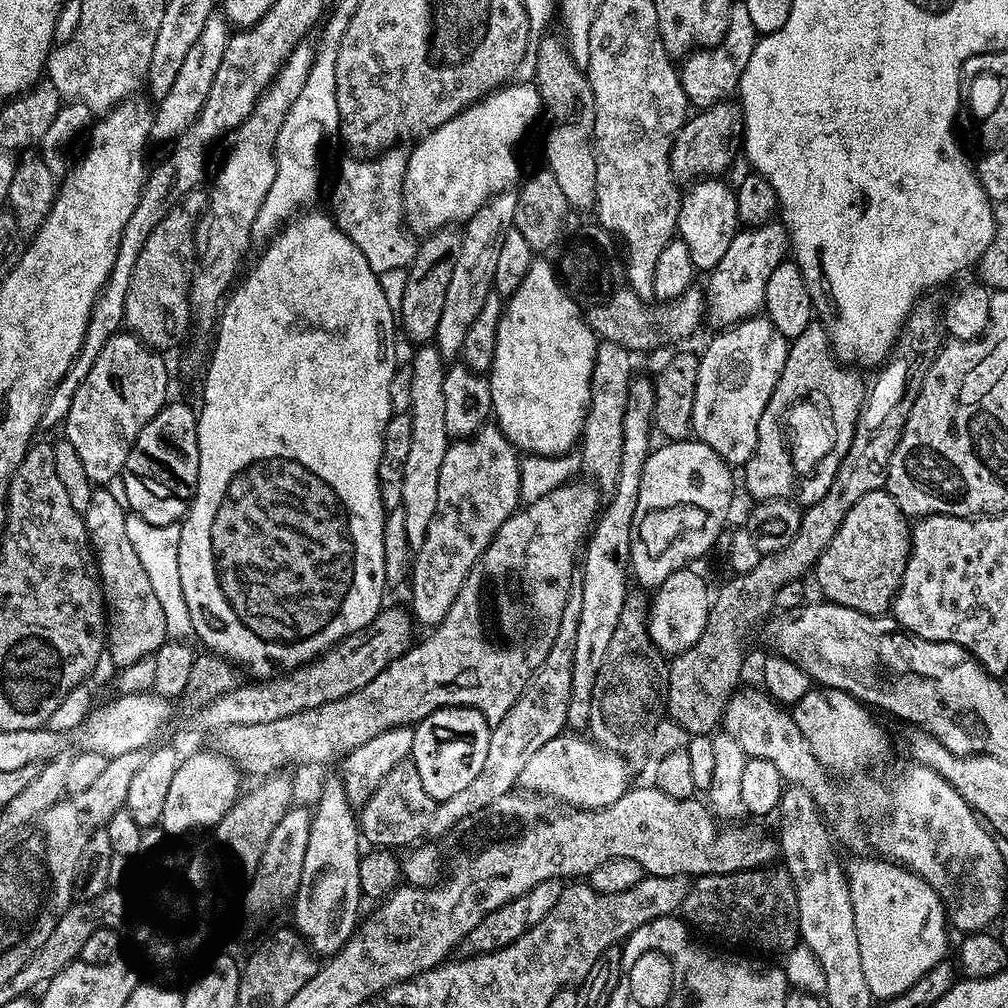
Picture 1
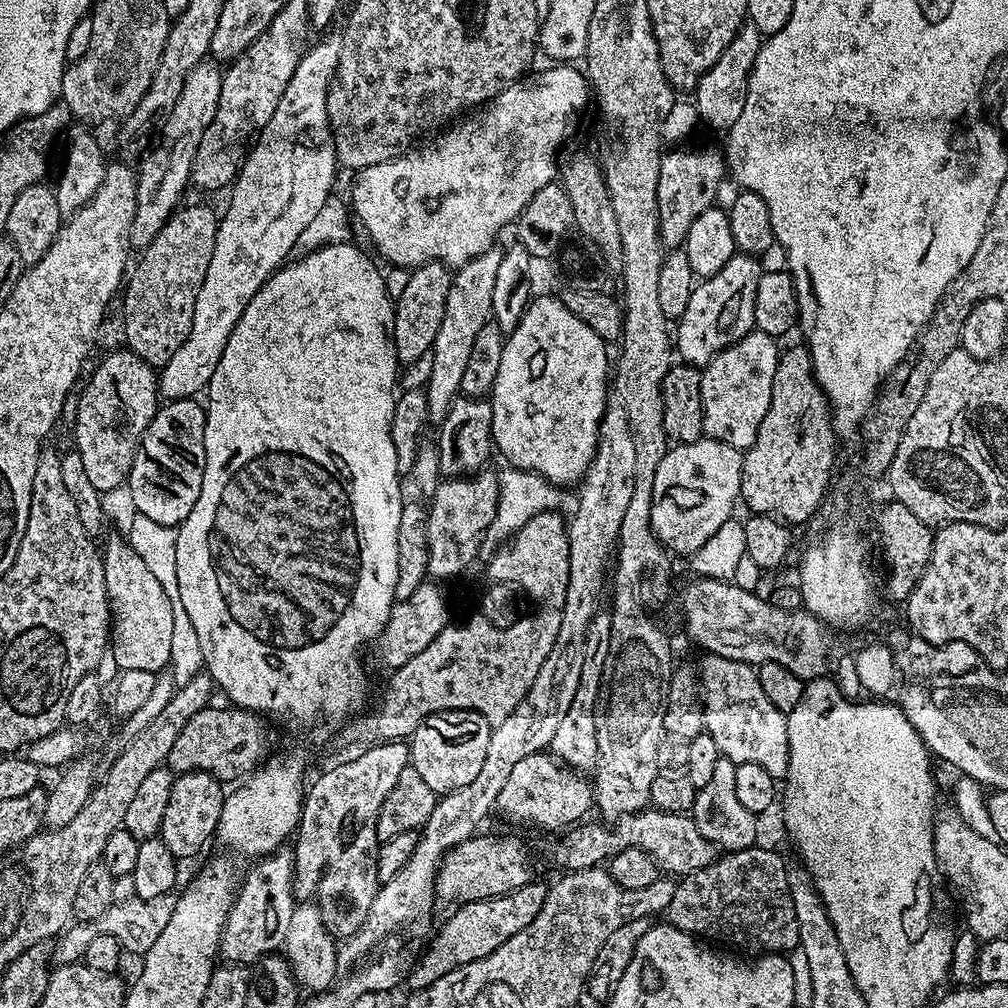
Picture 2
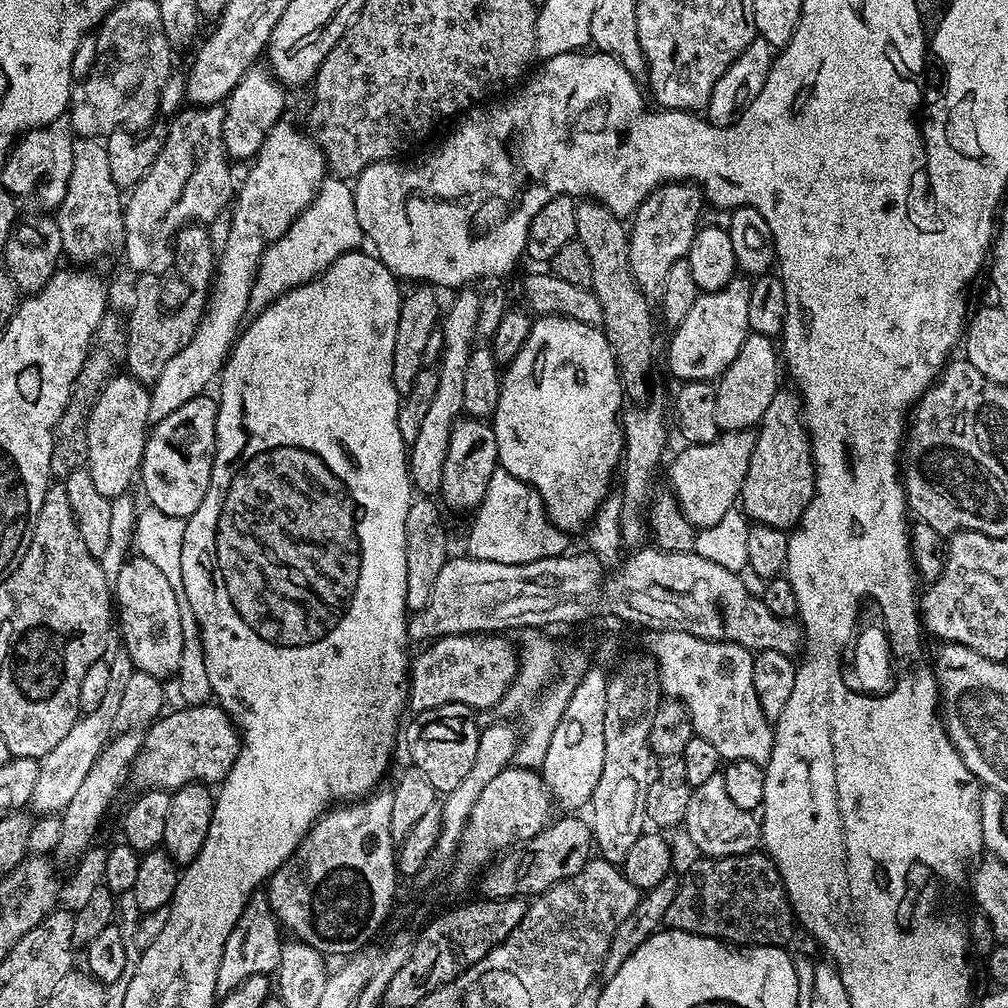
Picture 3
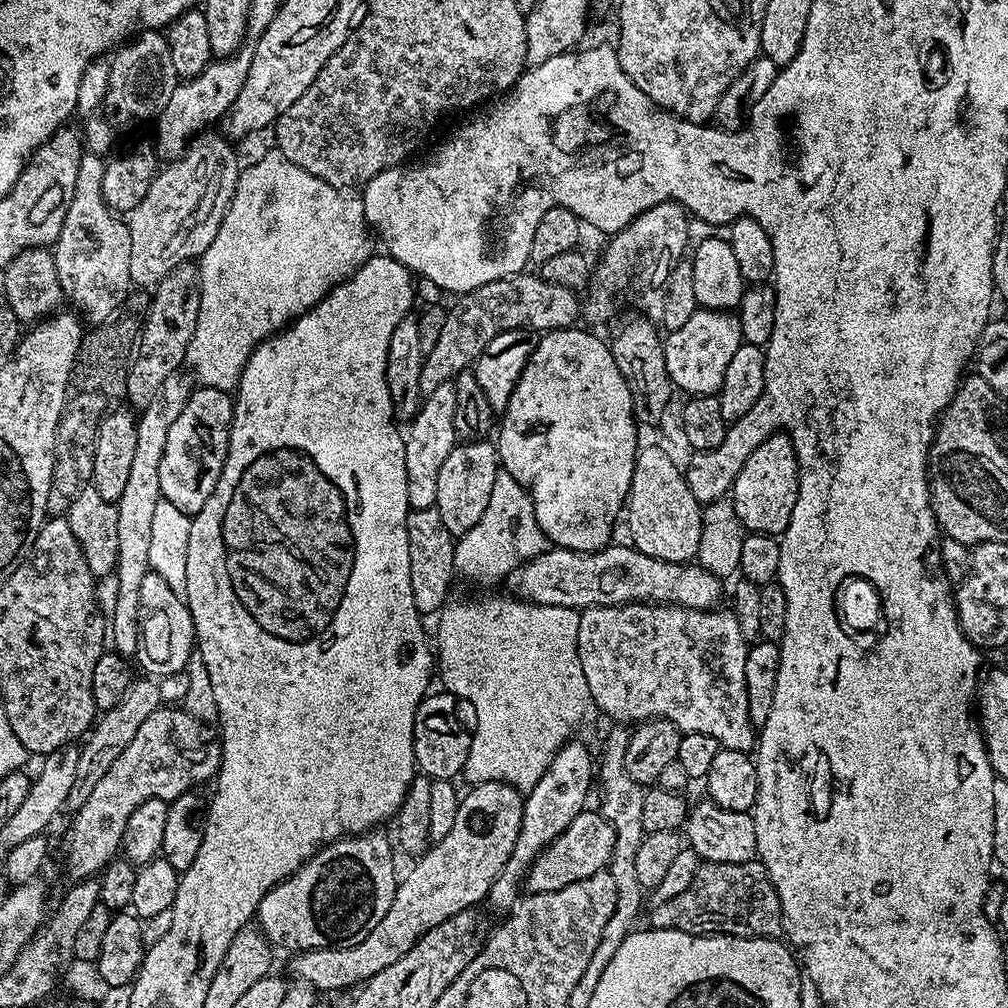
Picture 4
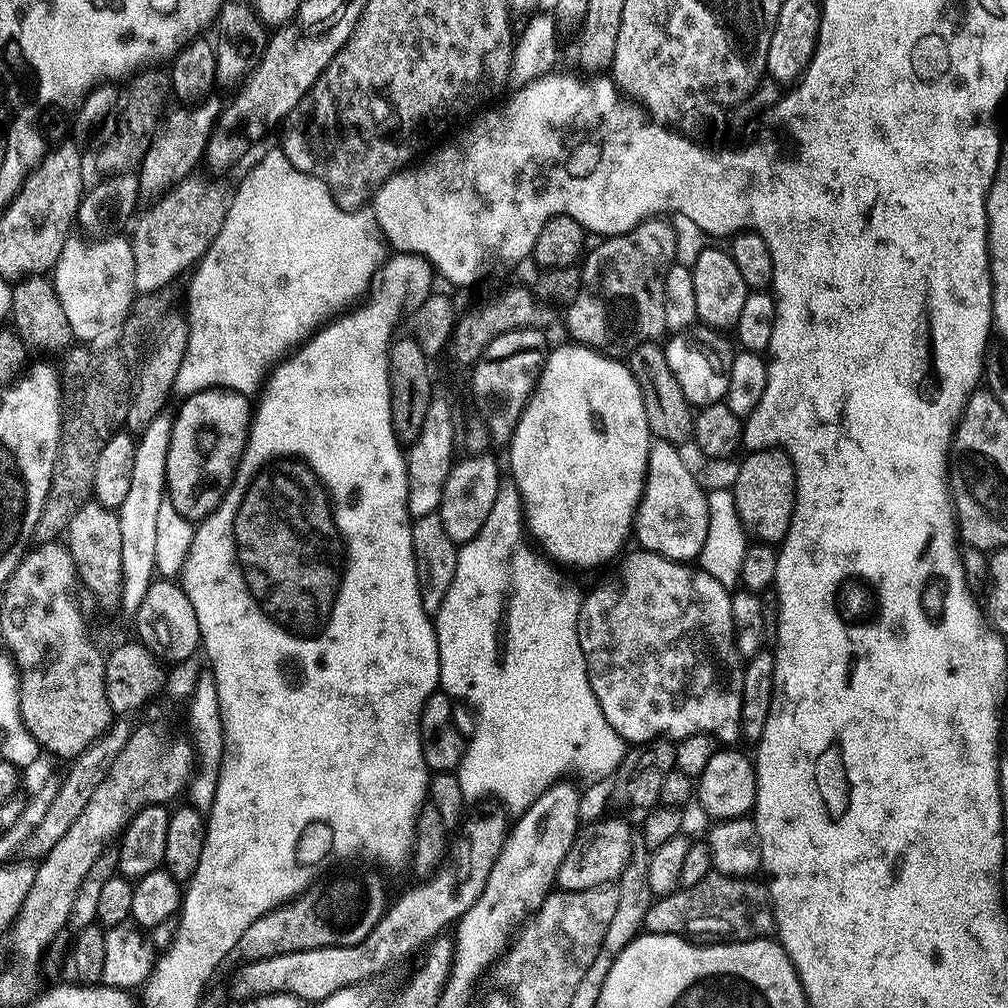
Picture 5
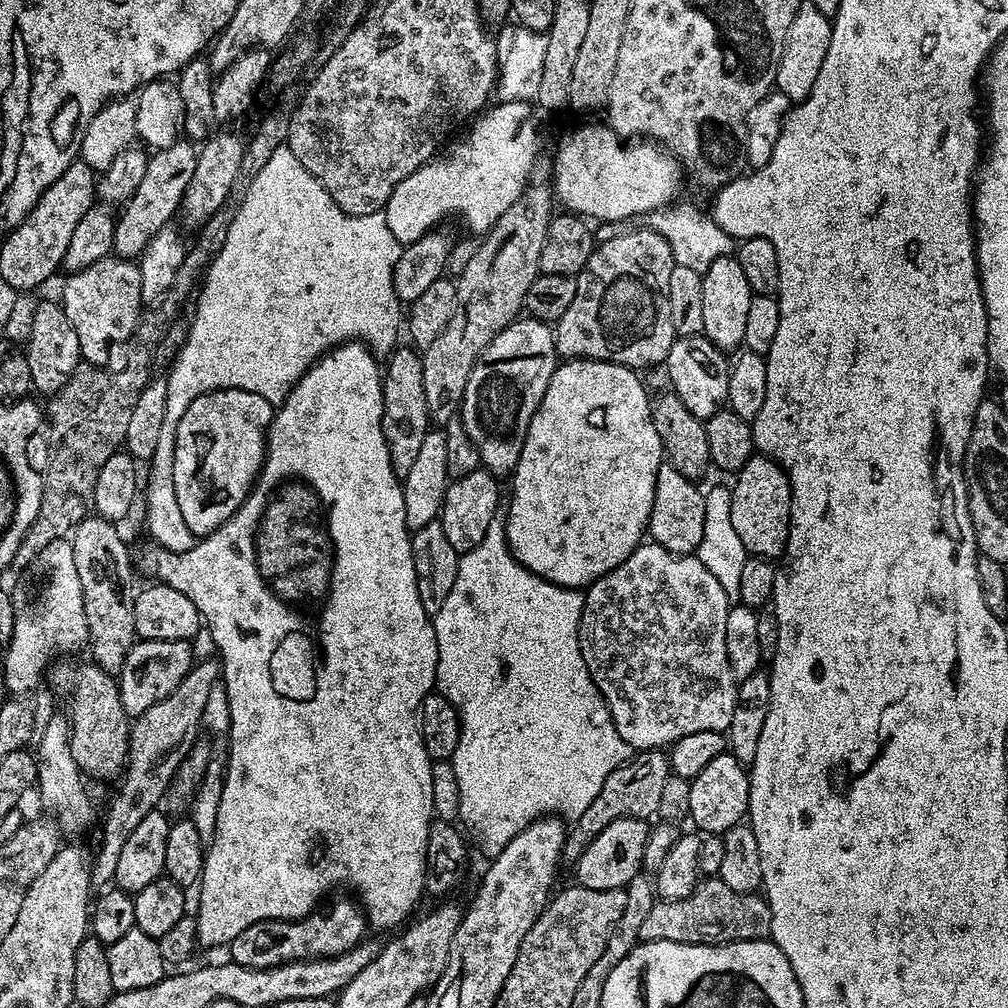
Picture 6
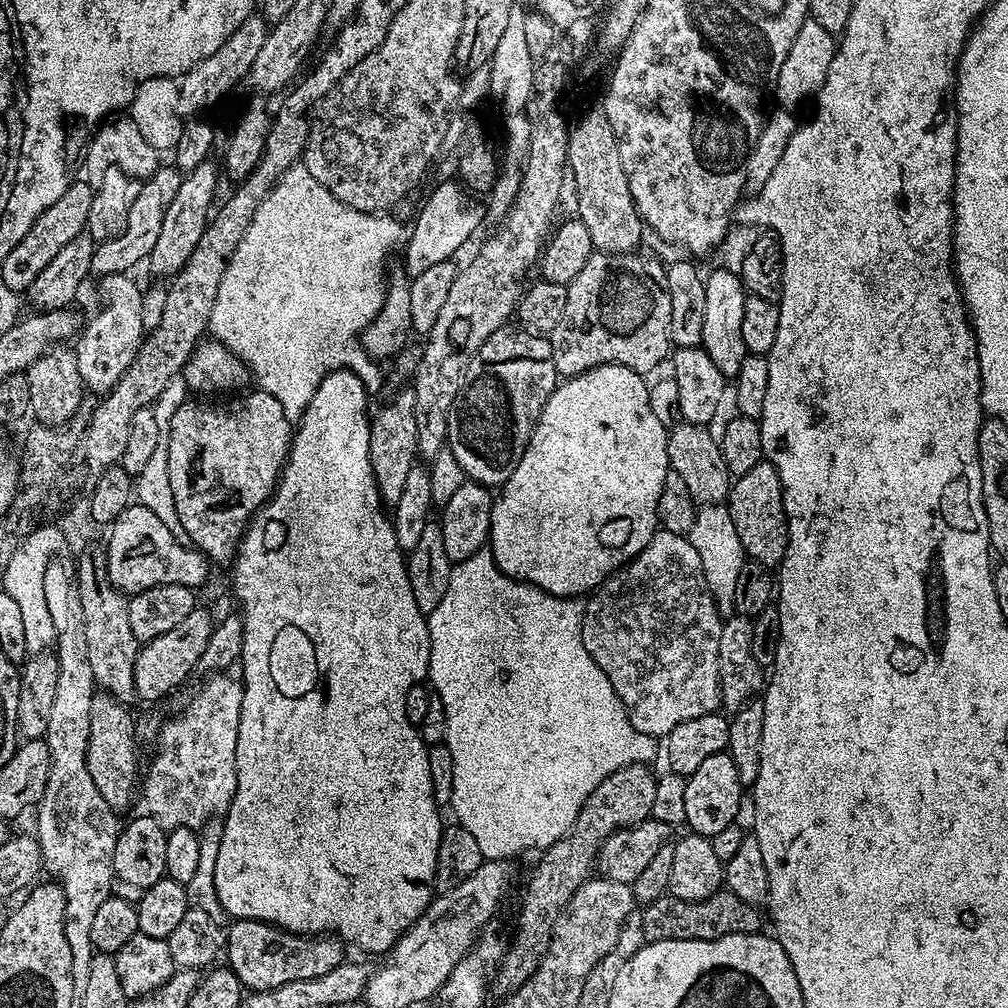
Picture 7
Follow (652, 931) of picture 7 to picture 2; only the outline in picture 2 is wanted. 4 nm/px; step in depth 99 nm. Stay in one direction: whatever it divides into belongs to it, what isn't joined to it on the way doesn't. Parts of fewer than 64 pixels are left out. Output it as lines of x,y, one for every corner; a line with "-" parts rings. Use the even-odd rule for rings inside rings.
760,847
743,848
737,852
725,851
717,855
711,864
681,875
674,890
674,898
670,898
670,906
666,910
667,923
697,938
717,936
732,944
749,944
752,948
760,948
756,950
764,954
787,954
799,948
800,927
798,917
794,915
794,898
790,898
789,865
784,864
778,853

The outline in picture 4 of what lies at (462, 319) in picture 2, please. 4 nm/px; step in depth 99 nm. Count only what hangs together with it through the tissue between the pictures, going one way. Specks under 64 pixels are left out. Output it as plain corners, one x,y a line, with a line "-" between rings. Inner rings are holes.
455,383
443,384
434,394
423,397
416,416
407,425
404,436
406,454
406,498
409,509
435,508
438,498
438,473
446,462
450,450
454,450
458,437
454,430
454,410
458,403

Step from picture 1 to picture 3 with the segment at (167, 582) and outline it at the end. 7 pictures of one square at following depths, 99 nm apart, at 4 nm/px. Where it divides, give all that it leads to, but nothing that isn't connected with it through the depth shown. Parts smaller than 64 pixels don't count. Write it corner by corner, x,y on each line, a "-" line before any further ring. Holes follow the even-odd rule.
144,506
136,513
136,526
134,535
136,535
136,549
139,555
145,556
154,566
158,566
159,572
168,579
170,587
174,589
174,598
178,602
178,618
182,618
182,658
178,662
174,673
174,681
180,687
180,696
185,705
207,704
213,699
210,678
206,674
206,658
204,657
204,647
200,637
200,623
198,618
194,618
194,606
190,606
190,597
186,594
186,586
182,586
182,542
184,541
185,521
178,516
162,514
162,510
151,506

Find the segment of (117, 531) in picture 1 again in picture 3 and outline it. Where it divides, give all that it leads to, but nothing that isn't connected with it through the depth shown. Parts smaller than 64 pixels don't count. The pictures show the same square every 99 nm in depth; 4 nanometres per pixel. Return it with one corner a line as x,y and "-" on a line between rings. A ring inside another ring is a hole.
136,554
133,555
133,560
128,560
120,569
117,570
116,576
114,572
114,604
118,609
118,636
122,639
122,647
128,651
132,659
132,666
135,671
145,672
146,674
154,675
159,678
171,677
175,673
178,662
182,658
182,618
178,618
178,602
174,598
174,589
170,587
170,582
158,570
158,566
154,566
154,562
150,562
145,556

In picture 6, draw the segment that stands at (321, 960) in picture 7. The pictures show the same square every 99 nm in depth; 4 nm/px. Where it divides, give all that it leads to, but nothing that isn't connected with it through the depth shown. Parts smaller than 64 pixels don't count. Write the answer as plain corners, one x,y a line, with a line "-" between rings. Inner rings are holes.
355,899
331,900
301,920
263,920
254,922
254,926
246,926
246,930
231,942
231,963
247,968
273,968
295,960
325,960
346,954
365,939
364,909

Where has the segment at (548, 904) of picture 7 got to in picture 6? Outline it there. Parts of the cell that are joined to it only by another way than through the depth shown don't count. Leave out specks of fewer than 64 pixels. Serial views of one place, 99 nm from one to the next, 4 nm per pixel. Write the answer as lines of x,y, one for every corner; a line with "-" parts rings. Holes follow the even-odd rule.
640,750
629,755
626,763
618,766
602,782
602,790
598,790
598,798
586,806
586,810
567,829
564,837
563,859
575,862
584,852
586,846
610,822
615,820
642,820
647,821
648,816
655,817
658,813
658,802
662,798
662,790
666,787
666,778
670,774
667,755
660,750

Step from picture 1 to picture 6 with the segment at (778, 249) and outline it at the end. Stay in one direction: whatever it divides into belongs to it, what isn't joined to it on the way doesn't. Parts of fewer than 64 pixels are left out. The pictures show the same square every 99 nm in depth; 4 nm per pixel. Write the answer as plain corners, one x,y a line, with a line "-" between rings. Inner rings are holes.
703,334
699,336
681,336
670,346
670,354
666,361
668,380
671,391
682,398
682,406
694,414
699,420
709,420
718,414
728,403
728,383
730,382
729,357
714,342
710,342

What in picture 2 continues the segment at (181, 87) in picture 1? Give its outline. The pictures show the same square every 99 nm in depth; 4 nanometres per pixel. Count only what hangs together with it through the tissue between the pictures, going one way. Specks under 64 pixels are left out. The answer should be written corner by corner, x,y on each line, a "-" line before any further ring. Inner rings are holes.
205,58
189,70
177,101
166,112
165,140
141,162
140,172
138,168
135,173
136,208
132,211
132,225
128,227
128,240
133,249
144,249
181,203
180,195
190,184
192,157
196,155
204,128
210,126
218,110
218,94
222,94
221,65
215,59

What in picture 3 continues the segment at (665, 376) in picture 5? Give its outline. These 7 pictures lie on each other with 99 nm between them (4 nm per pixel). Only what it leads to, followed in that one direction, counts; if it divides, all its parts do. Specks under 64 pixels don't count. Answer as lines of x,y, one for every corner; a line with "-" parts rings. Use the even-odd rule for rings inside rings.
584,198
577,203
576,239
586,246
594,269
590,285
592,293
602,302
604,322
602,331
612,343
616,354
616,366
620,374
622,392
629,401
644,402
649,399
648,375
652,372
652,347
656,340
652,337
652,312
650,301
644,291
637,286
630,270
628,253
628,233
625,221
597,200

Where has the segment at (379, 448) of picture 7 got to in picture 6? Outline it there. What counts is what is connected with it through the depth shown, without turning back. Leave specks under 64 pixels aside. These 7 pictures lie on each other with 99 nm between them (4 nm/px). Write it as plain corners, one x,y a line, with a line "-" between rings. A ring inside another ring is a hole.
397,347
387,357
382,368
384,382
384,413
382,414
382,434
390,450
390,462
394,474
404,477
410,474
410,466
415,461
422,438
430,430
430,417
426,406
426,386
422,386
422,366
424,361
415,347

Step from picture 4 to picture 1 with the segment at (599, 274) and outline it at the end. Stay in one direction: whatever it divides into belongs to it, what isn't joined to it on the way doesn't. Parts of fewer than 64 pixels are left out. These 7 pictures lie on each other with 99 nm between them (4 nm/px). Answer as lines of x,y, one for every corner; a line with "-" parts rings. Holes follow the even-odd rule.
727,98
708,108
693,111
672,139
672,175
681,181
697,178
716,178
732,164
736,152
741,151
744,139
744,109
735,99

